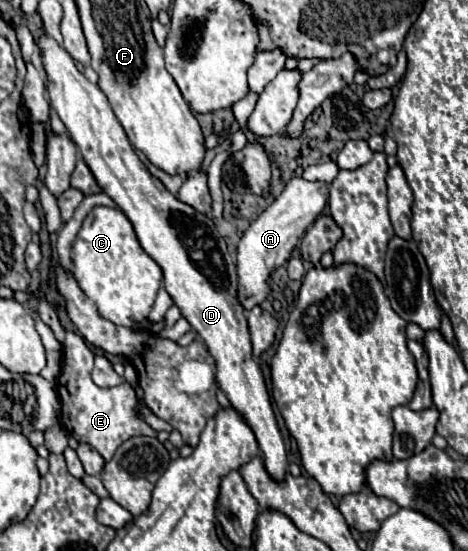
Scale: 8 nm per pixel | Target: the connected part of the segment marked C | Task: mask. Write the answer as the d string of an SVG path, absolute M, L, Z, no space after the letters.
M95 207L85 217L73 241L73 273L87 297L95 301L101 317L125 327L147 319L163 283L161 267L143 251L127 215L109 207Z

